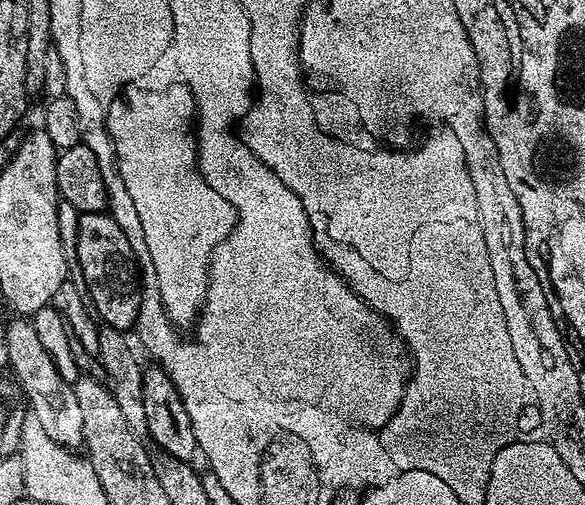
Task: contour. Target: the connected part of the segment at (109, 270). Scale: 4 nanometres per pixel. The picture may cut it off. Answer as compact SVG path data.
M110 212L80 214L78 259L92 301L92 312L108 328L132 330L141 306L141 274L131 239L127 239Z

